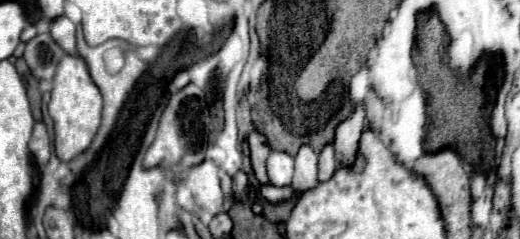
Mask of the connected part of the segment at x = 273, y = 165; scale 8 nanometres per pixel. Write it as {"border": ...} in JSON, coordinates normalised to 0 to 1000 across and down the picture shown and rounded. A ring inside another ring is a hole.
{"border":[[[525,632],[513,665],[513,732],[517,732],[517,774],[529,774],[529,782],[560,774],[563,657],[540,632]]]}

